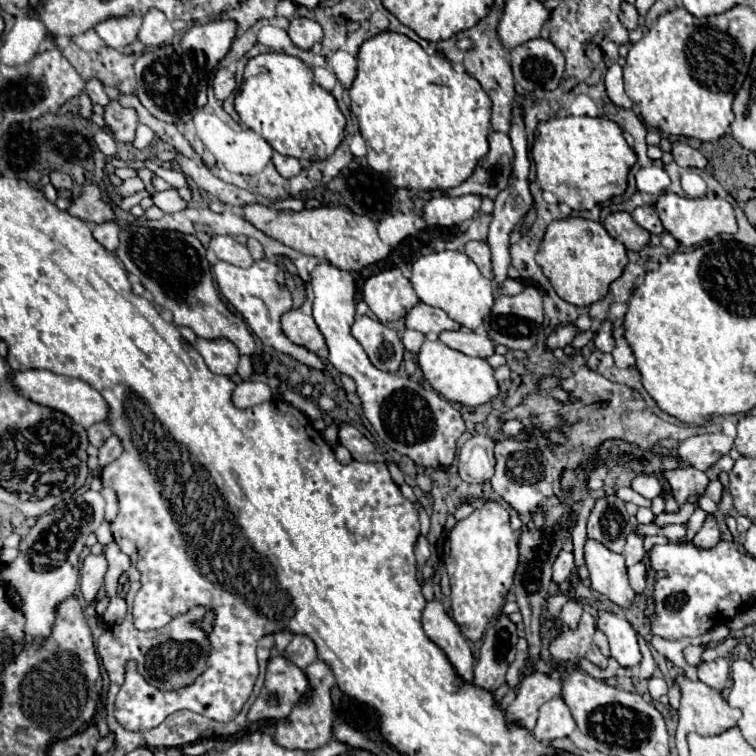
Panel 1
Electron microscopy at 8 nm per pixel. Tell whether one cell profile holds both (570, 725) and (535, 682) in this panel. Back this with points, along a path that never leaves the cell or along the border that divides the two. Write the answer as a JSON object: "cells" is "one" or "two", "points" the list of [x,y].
{"cells":"two","points":[[532,733],[537,723],[540,707],[544,703],[546,703],[546,701],[550,701],[550,699],[560,696]]}

